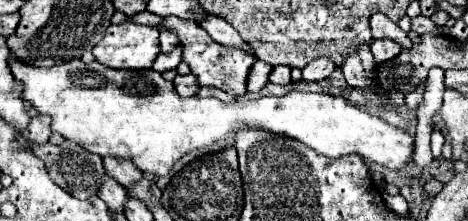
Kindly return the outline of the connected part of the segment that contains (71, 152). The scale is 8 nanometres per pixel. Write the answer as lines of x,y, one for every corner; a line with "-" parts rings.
20,136
20,144
24,148
30,148
34,150
34,154
46,164
46,170
50,174
50,178
62,188
66,190
68,194
80,198
80,200
86,200
90,196
94,196
98,192
98,186
100,182
104,180
104,166
102,166
102,158
92,154
92,152
86,152
82,146
78,146
76,142
68,142
64,140
60,146
54,146
50,142
42,144
42,146
32,146
28,144
22,136

